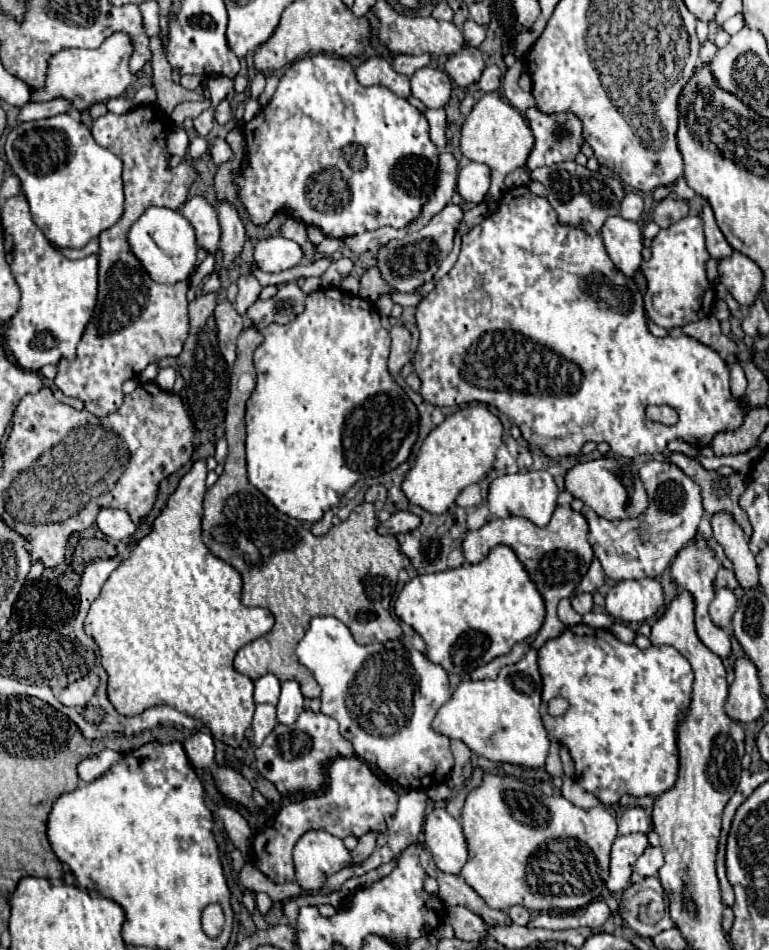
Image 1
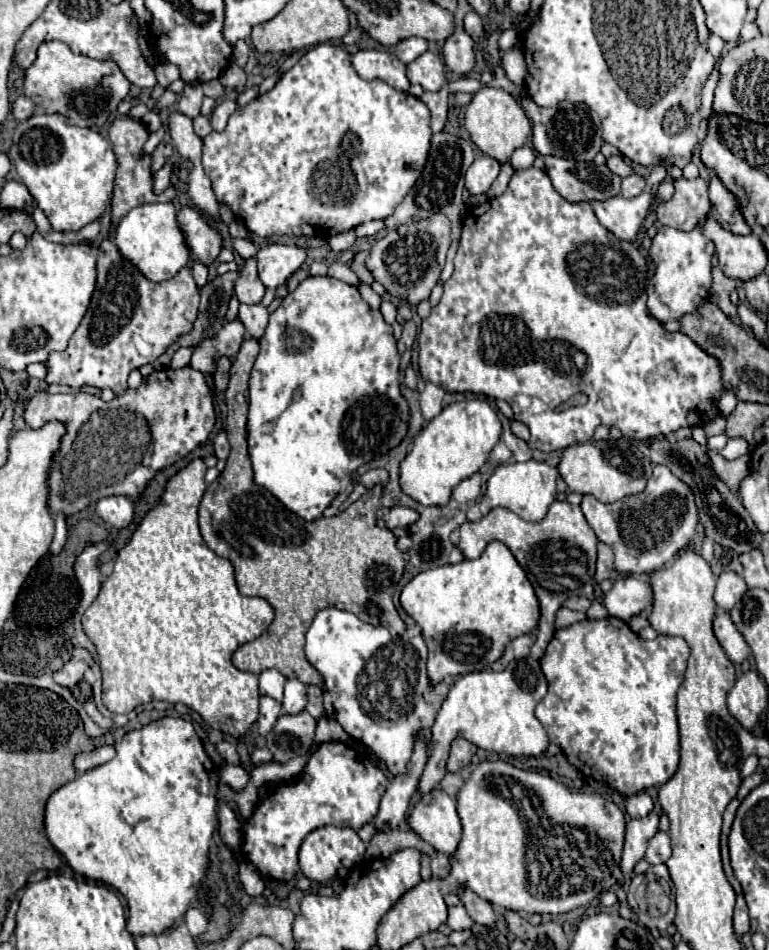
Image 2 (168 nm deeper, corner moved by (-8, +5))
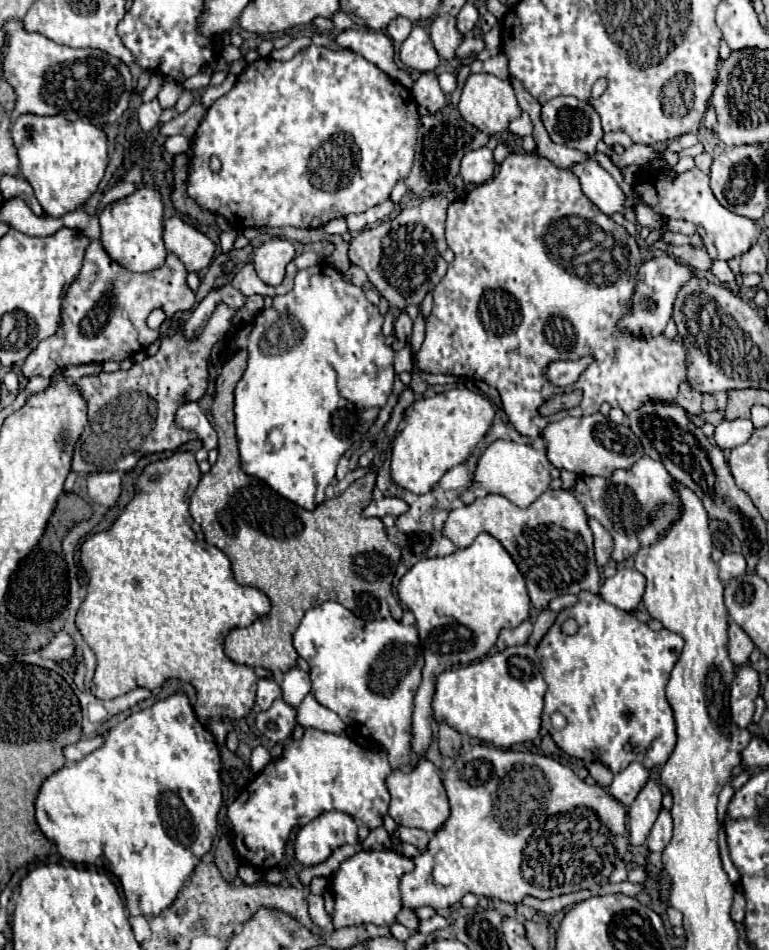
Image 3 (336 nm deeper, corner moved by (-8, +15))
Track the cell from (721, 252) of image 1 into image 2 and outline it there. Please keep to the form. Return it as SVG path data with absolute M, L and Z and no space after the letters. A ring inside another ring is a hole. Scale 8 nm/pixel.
M712 176L710 180L710 212L708 216L714 218L716 222L720 222L720 226L724 226L724 230L732 232L732 234L740 234L740 236L748 236L750 228L746 226L738 206L736 206L736 198L722 186L722 182Z

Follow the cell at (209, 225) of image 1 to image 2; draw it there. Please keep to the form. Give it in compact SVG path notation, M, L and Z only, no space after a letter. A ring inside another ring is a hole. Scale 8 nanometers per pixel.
M184 206L178 212L178 222L186 234L186 242L192 250L192 258L204 264L212 264L222 250L222 234L214 228L204 214L194 206Z

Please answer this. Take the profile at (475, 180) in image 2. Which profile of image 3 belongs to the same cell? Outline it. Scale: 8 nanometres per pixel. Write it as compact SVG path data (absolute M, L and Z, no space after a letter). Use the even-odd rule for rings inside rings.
M478 148L468 152L460 162L460 174L466 184L484 184L494 176L494 156L490 148Z

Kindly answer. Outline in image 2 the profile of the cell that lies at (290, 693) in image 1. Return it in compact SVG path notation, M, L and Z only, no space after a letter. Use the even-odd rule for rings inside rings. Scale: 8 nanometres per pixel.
M290 678L284 686L284 700L282 708L286 714L300 714L308 704L306 686L298 678Z

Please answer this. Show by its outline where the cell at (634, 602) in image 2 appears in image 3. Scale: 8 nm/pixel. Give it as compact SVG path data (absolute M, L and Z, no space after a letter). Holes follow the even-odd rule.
M620 568L600 586L600 598L620 610L636 610L646 588L644 576L634 568Z

